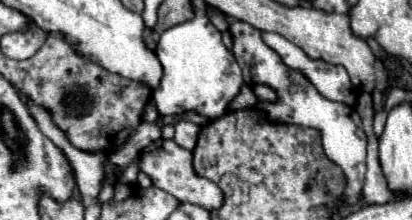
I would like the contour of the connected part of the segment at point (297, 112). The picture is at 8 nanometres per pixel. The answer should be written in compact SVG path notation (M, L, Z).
M228 18L228 22L230 22L232 40L234 40L232 52L244 72L246 84L266 84L266 86L274 88L278 94L276 104L258 104L258 108L262 112L266 112L266 116L283 116L284 119L281 118L281 120L288 124L298 124L304 128L320 130L326 156L330 160L334 160L344 170L346 180L348 180L346 190L342 194L342 202L354 204L362 192L364 172L366 172L366 134L362 130L362 124L360 124L362 120L360 120L358 112L346 104L322 98L316 92L316 88L300 72L288 68L280 60L280 56L276 56L276 52L272 52L272 48L268 48L264 44L264 40L256 28L252 28L246 22L234 20L234 18Z

